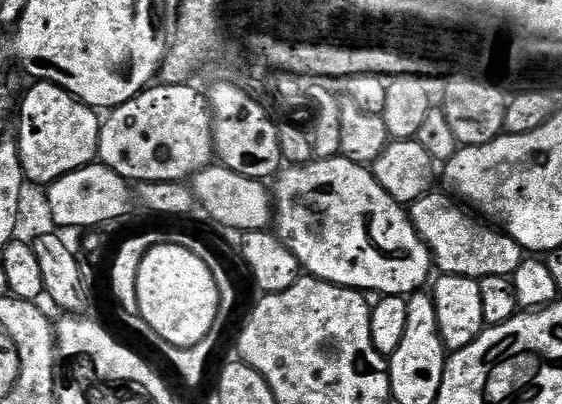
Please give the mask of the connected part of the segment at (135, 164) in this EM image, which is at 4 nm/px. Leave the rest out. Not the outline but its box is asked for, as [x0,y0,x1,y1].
[97,83,214,184]

